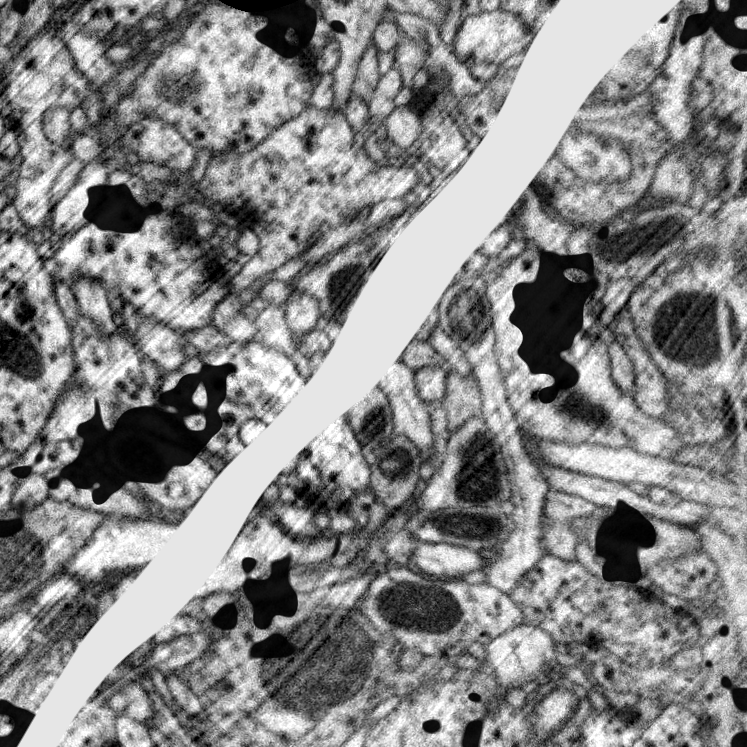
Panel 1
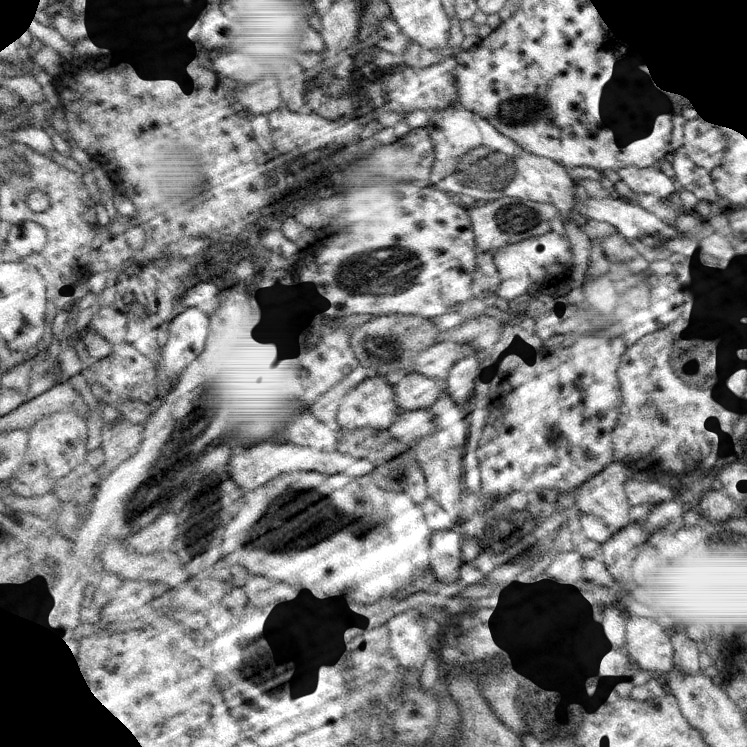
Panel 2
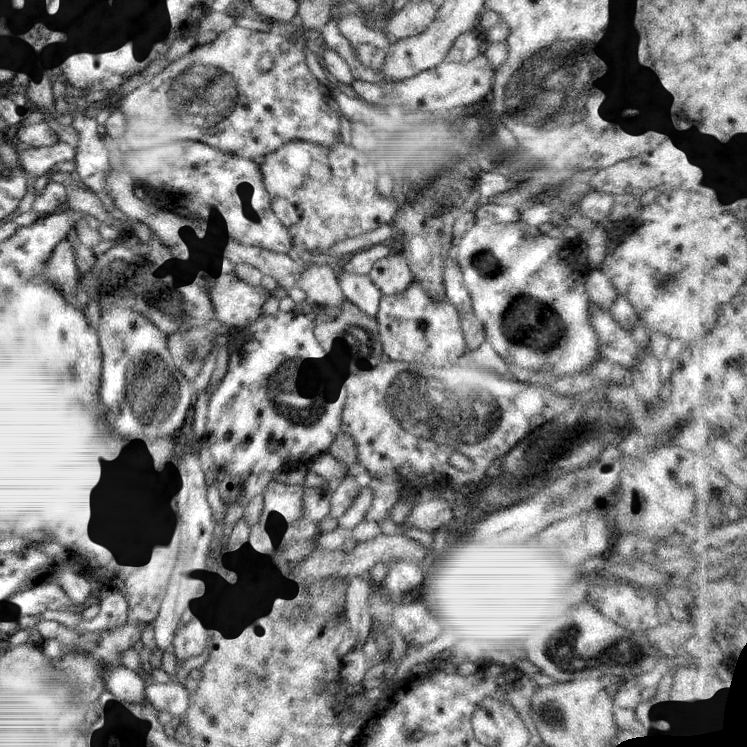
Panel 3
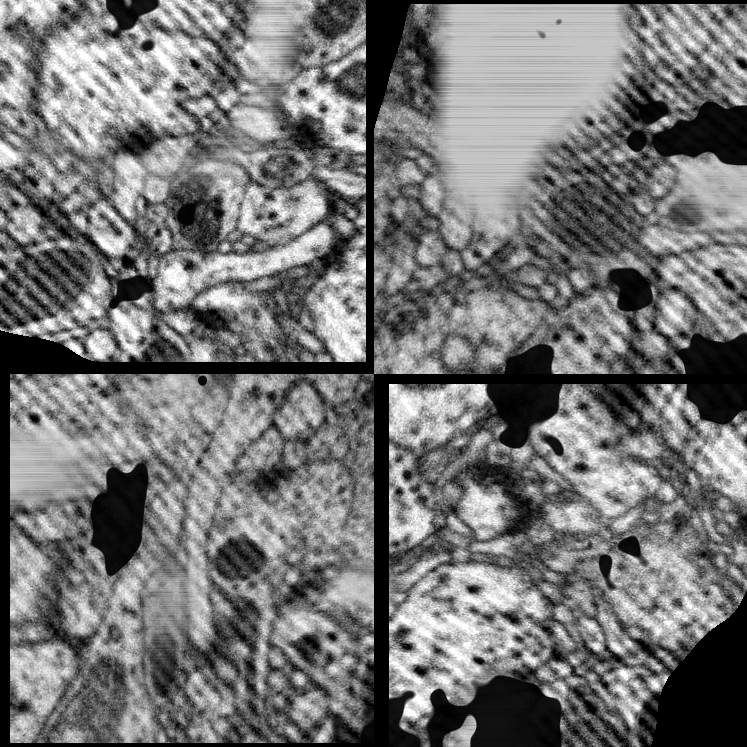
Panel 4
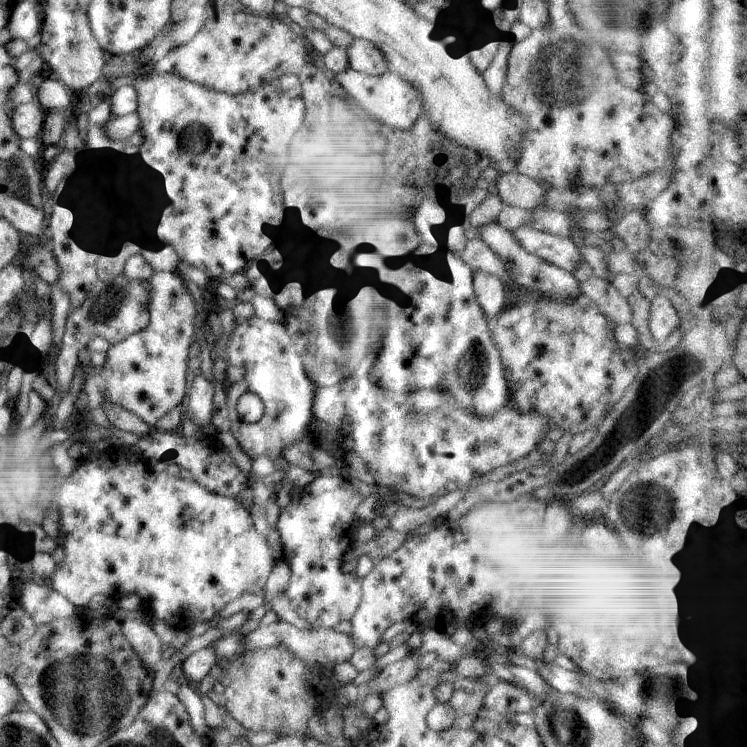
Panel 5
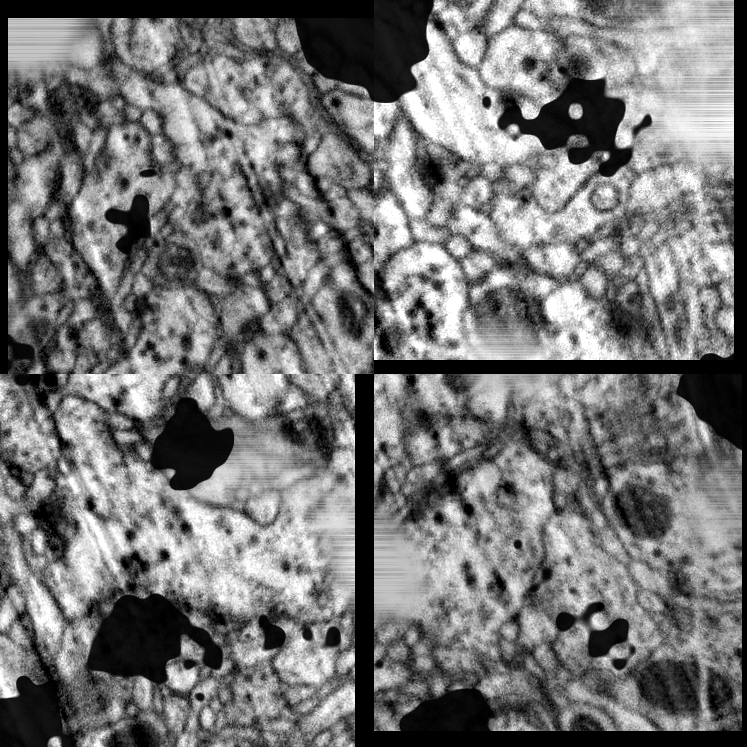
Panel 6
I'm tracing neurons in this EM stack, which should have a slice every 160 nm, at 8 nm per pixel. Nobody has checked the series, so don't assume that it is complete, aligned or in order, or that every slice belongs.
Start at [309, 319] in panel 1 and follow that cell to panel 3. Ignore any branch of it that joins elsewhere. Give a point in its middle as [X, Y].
[361, 263]

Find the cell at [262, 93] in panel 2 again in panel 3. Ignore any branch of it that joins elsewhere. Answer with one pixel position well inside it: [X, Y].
[191, 640]

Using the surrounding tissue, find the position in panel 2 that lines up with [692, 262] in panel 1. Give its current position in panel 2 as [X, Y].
[327, 707]

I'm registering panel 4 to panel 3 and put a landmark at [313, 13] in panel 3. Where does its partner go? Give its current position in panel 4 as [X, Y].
[378, 283]

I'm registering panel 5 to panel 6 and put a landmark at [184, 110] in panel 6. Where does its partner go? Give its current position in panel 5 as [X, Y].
[176, 81]

